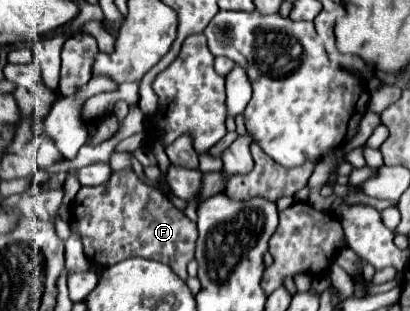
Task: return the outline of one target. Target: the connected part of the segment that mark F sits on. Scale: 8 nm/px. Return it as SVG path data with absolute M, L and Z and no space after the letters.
M132 169L112 173L110 181L98 187L80 187L76 199L72 201L72 229L80 235L84 255L100 267L110 267L130 257L154 259L170 265L170 269L186 281L186 265L194 259L194 241L196 241L196 223L184 217L180 209L176 209L170 199L166 199L158 189L144 185Z

